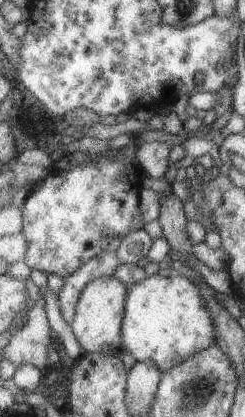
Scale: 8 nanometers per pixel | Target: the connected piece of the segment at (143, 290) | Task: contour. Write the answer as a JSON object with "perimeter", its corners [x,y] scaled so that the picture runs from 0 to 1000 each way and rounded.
{"perimeter":[[[665,650],[629,657],[604,669],[580,671],[559,681],[522,686],[522,710],[514,712],[514,736],[506,739],[506,760],[498,772],[498,839],[510,839],[518,847],[527,847],[555,863],[555,868],[629,868],[641,875],[641,882],[653,887],[657,897],[665,897],[678,894],[694,882],[706,882],[718,873],[776,861],[796,847],[820,844],[833,837],[849,837],[878,825],[882,791],[857,743],[845,739],[837,717],[829,715],[820,698],[792,676],[767,671],[759,664],[731,659],[731,655],[722,652],[698,655]]]}

